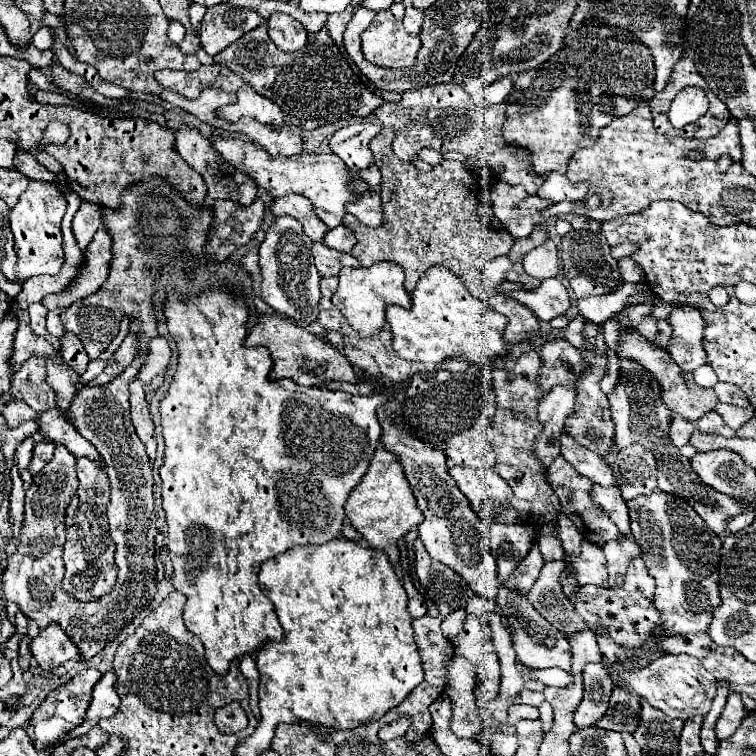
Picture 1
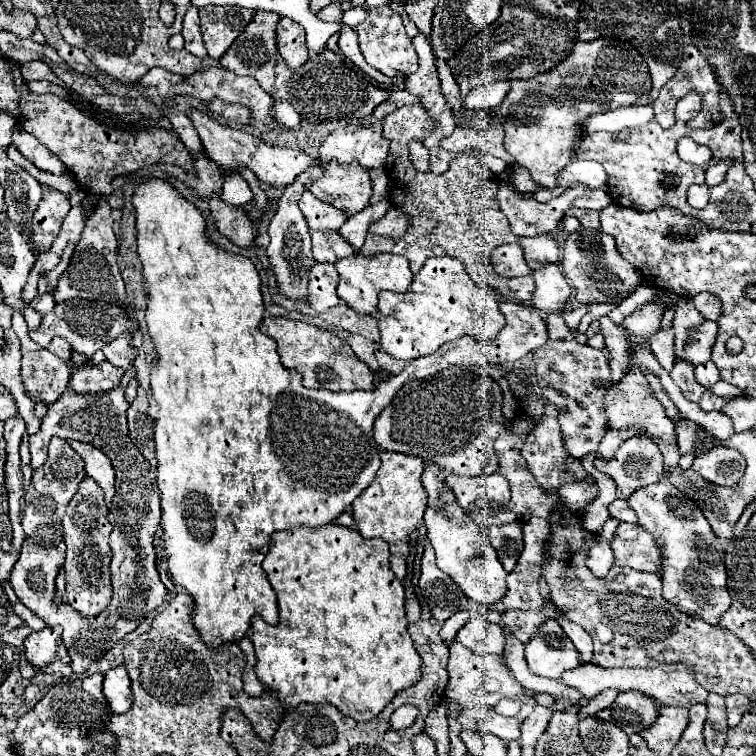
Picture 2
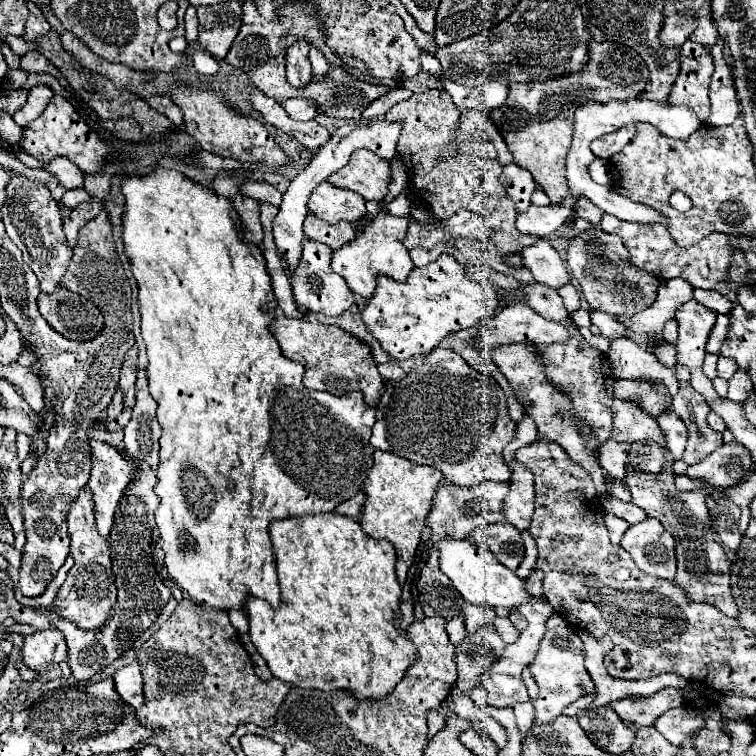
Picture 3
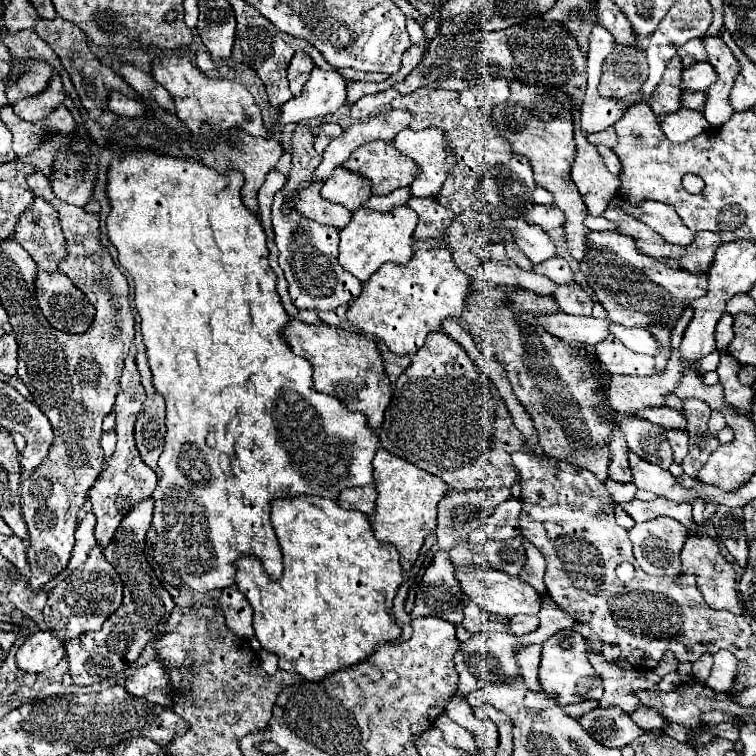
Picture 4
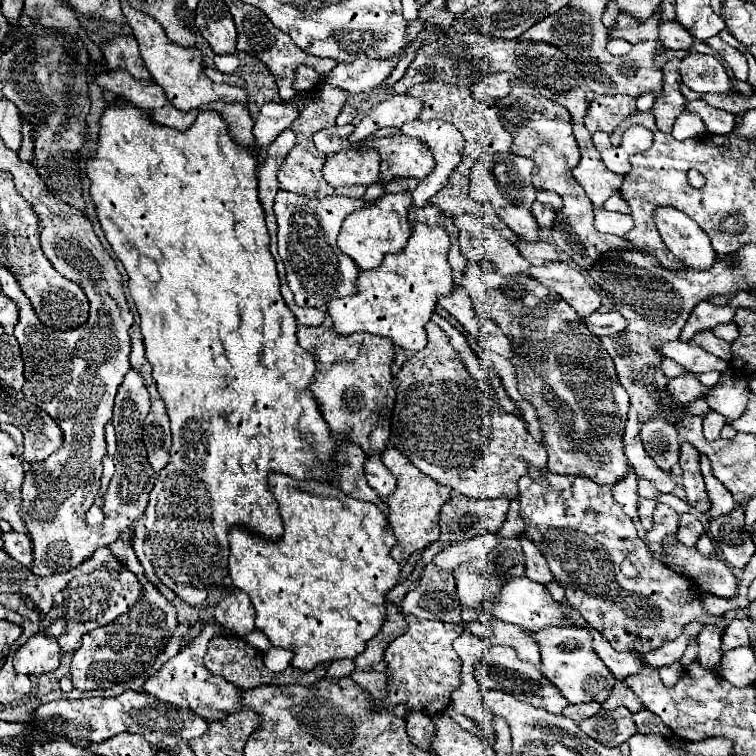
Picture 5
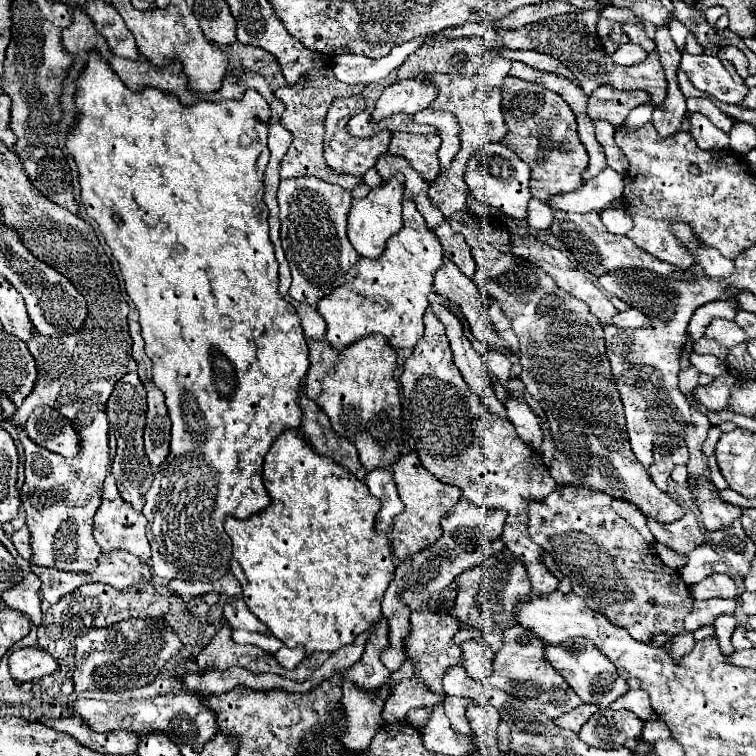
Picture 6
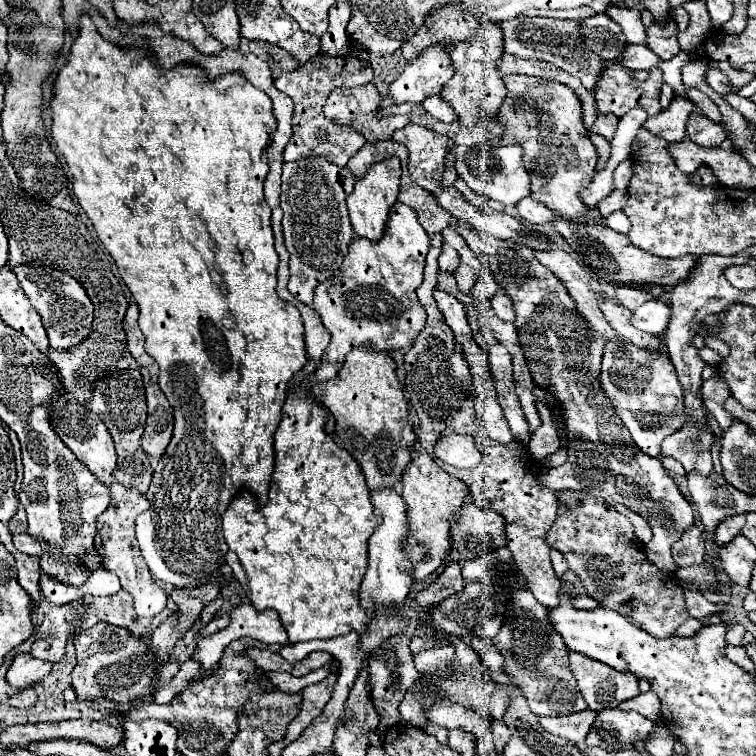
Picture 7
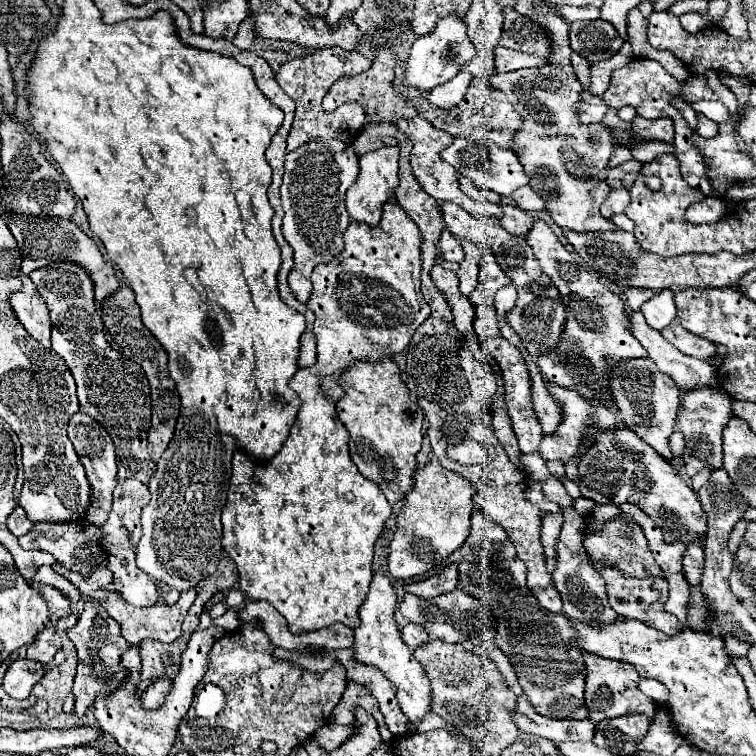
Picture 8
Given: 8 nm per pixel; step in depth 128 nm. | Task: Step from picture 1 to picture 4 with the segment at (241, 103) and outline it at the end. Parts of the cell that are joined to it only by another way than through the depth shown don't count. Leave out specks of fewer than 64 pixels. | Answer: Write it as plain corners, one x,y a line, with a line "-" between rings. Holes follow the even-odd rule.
314,66
302,94
282,104
282,122
278,122
276,126
300,124
304,120
332,114
342,106
344,98
346,78
336,70
322,70

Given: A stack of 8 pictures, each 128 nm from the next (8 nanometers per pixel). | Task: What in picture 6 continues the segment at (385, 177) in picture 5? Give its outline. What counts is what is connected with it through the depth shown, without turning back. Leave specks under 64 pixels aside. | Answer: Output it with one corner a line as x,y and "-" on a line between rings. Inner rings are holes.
396,132
390,138
388,154
402,156
420,176
426,178
426,182
432,182
436,180
440,170
438,148
440,148
440,138
436,134

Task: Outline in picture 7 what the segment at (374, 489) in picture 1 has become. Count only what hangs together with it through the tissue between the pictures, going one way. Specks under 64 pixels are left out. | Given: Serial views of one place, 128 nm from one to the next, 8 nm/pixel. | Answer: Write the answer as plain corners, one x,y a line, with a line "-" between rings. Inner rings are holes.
418,452
412,462
404,468
402,474
402,498
408,504
408,518
410,518
410,532
404,552
414,566
414,580
424,580
432,574
444,560
448,552
448,528
450,516
464,504
468,496
468,488
446,474
426,452

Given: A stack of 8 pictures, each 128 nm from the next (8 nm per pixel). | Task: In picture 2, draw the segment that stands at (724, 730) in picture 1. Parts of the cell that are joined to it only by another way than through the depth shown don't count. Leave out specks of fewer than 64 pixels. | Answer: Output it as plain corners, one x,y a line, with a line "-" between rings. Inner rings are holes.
742,694
726,696
726,714
728,714
726,724
728,724
728,728
734,728
742,720
744,712
748,712
748,710
750,710
750,700
744,698

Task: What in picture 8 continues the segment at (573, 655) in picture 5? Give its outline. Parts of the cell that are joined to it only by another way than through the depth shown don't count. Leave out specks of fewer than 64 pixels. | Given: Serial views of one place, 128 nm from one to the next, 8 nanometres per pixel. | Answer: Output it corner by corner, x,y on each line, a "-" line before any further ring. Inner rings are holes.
584,654
584,666
586,666
586,708
590,712
592,722
600,722
604,718
616,718
626,712
642,712
650,714
650,718
656,712
656,702
652,702
646,694
640,692
638,682
640,676
636,674
636,668
626,662
608,662
606,658
596,658
594,654

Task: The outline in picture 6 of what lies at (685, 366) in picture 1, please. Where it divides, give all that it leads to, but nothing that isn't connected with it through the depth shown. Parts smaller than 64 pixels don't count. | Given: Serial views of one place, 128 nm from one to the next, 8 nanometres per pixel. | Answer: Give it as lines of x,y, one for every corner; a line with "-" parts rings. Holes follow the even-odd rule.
716,318
712,320
712,324
708,326
706,330
706,338
712,338
712,340
718,340
720,344
732,348
740,342
748,342
744,330
736,324
736,322
730,322
730,320
722,320
722,318

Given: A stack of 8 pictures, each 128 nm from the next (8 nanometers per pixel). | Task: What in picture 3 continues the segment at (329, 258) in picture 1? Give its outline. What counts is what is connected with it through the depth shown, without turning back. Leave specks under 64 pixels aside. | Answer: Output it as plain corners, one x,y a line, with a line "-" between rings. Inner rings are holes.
312,214
306,216
304,222
304,232
308,238
326,244
332,250
340,250
344,244
352,242
356,232
352,230
350,222
340,222
340,224
324,224
320,218
312,218

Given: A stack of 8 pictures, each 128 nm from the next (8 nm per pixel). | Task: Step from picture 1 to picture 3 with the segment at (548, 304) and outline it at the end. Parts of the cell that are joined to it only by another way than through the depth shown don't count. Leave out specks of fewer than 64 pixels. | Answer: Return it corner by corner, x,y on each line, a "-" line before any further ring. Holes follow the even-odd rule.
542,238
534,246
522,250
524,266
532,272
538,284
544,284
552,290
558,290
570,282
570,274
560,258
560,254
552,248
552,244

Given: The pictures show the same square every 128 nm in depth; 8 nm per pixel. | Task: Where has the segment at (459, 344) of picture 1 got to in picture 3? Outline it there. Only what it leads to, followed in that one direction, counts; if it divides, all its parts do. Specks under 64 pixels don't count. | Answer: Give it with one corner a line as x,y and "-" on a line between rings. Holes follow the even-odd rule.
448,254
424,268
414,268
404,284
380,276
372,302
366,304
362,320
378,338
380,346
396,360
434,350
446,334
472,328
496,316
498,294
490,282
466,278
462,266

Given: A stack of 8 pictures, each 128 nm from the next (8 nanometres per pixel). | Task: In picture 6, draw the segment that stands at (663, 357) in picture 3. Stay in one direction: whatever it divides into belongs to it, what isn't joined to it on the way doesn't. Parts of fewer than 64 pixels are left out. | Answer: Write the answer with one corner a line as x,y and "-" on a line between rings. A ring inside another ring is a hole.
476,248
472,254
476,260
474,284
486,300
494,300
488,308
490,322
510,353
520,356
520,378
526,392
540,402
546,414
556,444
556,454
550,464
554,480
568,484
582,482
592,486
592,490
604,490
610,496
624,498
662,524
680,520
684,508
654,486
646,468
636,462
626,430
614,426
616,418
624,418
624,410
612,378
604,348
604,330
598,318
584,302
554,286
552,278
536,270
536,266
524,260
504,260
504,254
492,252
492,248
-
500,308
508,318
500,314
-
508,320
516,334
512,334
-
724,374
720,378
714,378
710,384
706,386
696,386
692,392
694,402
702,404
706,410
726,410
726,402
730,398
730,390
728,390
728,380
736,380
730,374

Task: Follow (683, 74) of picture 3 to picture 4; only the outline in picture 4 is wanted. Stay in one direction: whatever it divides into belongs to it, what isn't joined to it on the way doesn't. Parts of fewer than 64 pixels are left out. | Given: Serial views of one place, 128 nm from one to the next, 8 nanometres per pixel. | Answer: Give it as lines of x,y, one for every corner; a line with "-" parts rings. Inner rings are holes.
700,38
686,42
684,48
678,50
678,56
682,58
682,64
684,66
692,66
696,62
708,62
708,54
706,54
704,44
702,44
-
684,90
682,96
680,96
680,104
682,104
684,108
690,108
690,110
696,110
696,112
702,112
702,110
704,110
704,104
706,104
706,92

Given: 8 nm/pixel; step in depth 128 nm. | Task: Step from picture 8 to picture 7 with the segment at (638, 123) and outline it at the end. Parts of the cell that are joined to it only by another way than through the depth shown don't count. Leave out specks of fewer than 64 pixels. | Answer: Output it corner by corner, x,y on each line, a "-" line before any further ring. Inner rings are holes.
664,82
660,88
660,106
664,110
656,116
650,116
644,124
644,128
650,130
652,134
664,138
666,142
682,142
682,138
686,136
686,120
688,120
690,112
694,110
694,104
690,100
682,98
678,92
672,92
672,88

